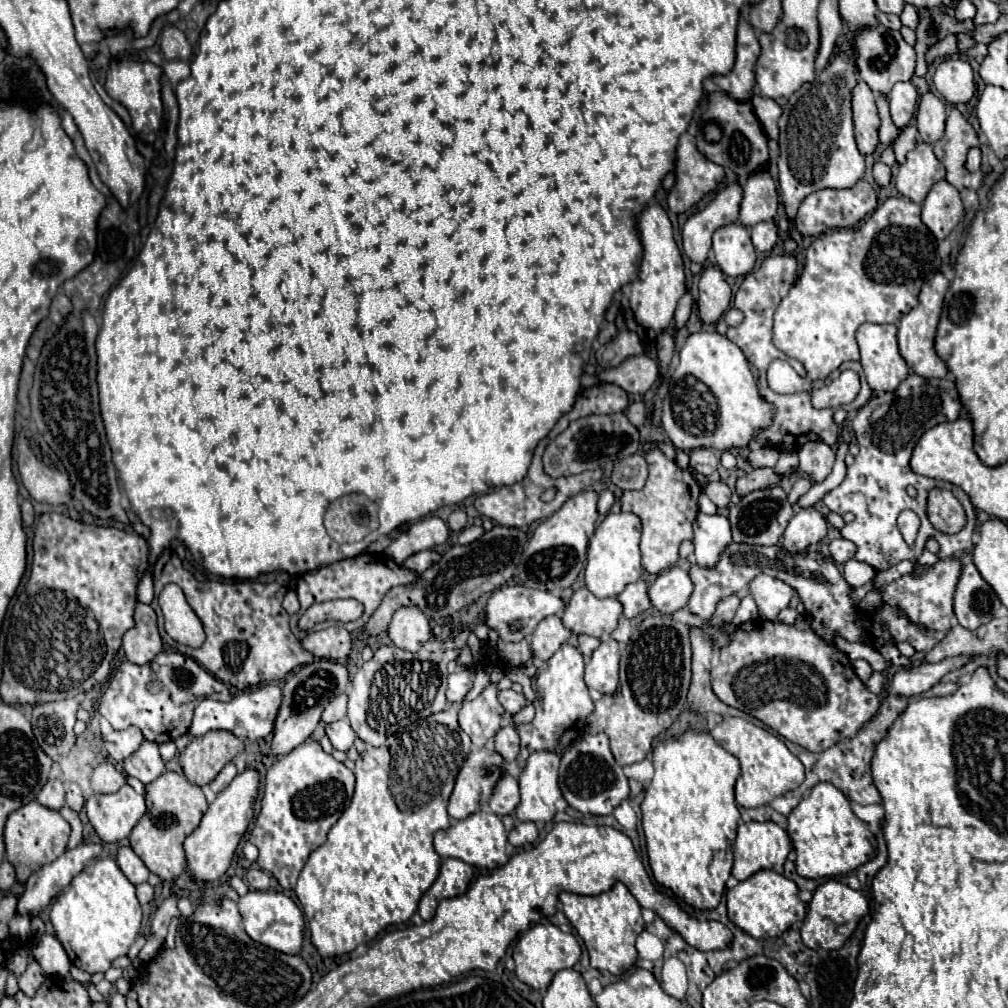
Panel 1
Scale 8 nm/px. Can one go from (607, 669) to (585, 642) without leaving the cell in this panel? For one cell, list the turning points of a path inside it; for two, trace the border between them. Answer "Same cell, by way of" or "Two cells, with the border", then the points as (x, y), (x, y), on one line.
Two cells, with the border (585, 664), (588, 663), (588, 661), (591, 659), (591, 656), (593, 655), (593, 652), (600, 646), (601, 639)

